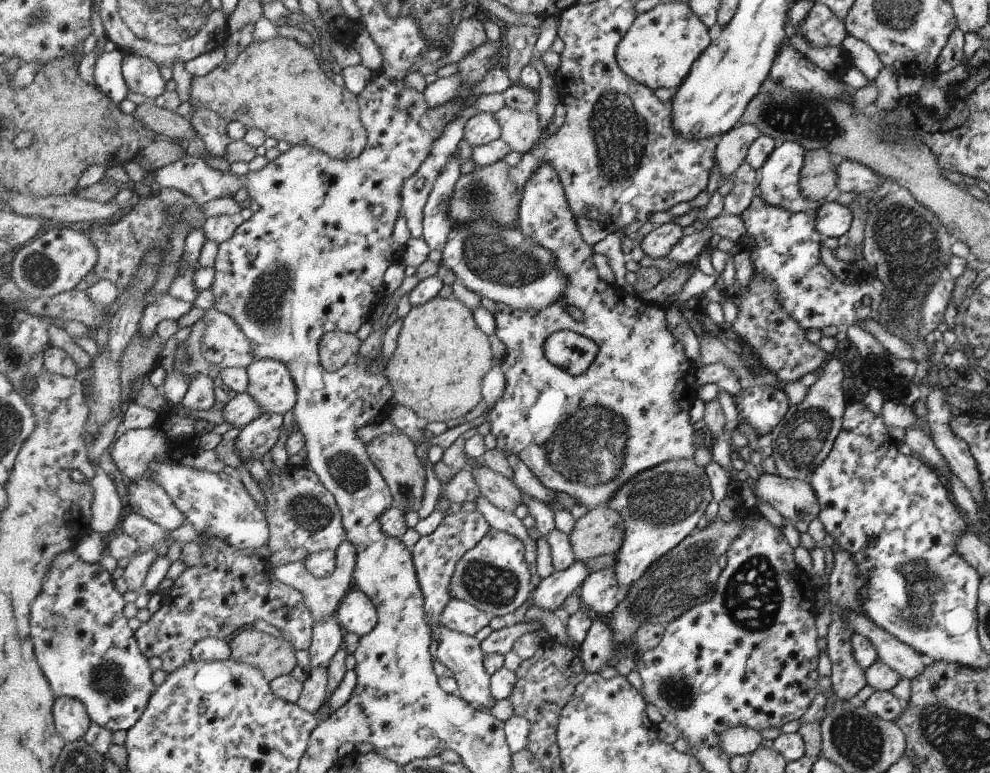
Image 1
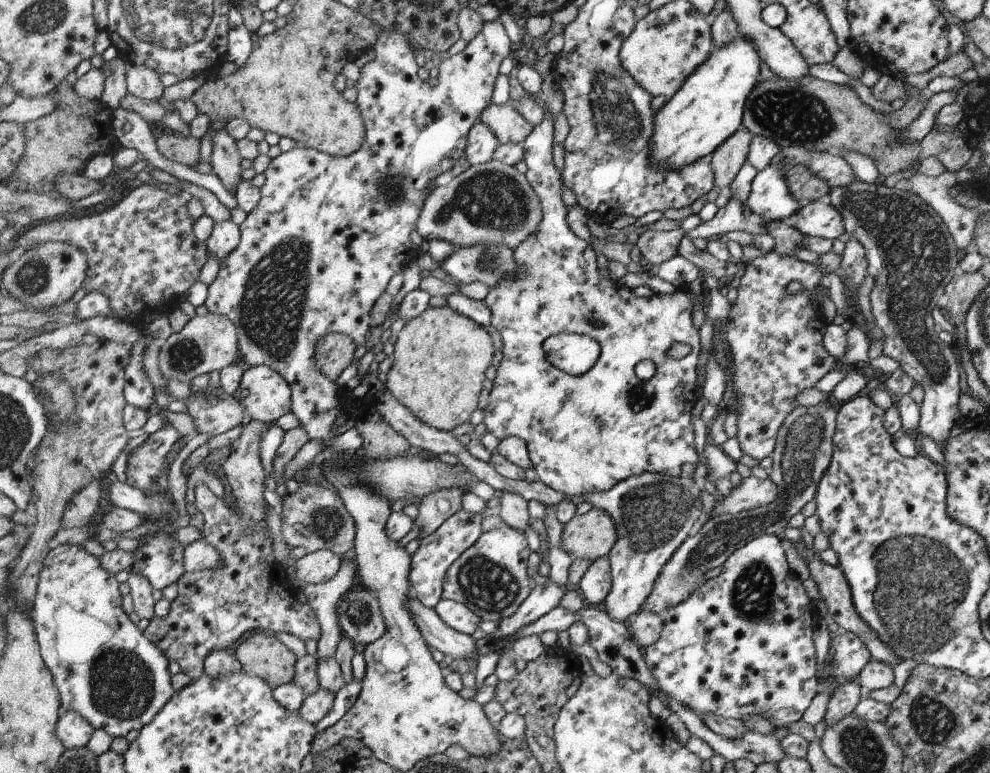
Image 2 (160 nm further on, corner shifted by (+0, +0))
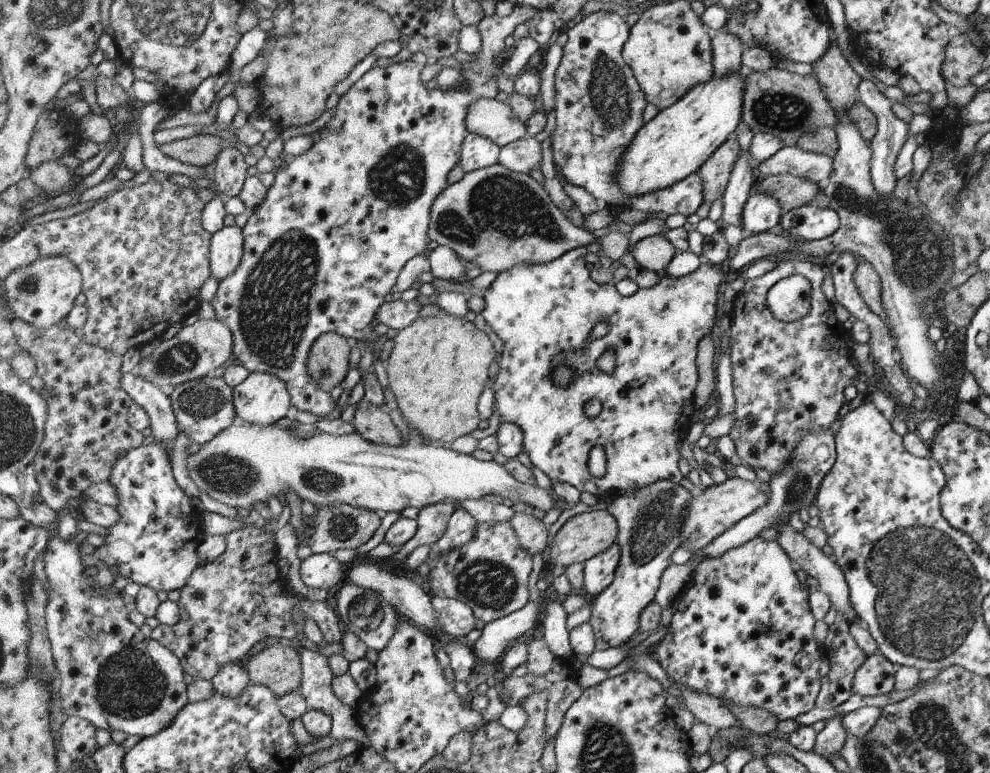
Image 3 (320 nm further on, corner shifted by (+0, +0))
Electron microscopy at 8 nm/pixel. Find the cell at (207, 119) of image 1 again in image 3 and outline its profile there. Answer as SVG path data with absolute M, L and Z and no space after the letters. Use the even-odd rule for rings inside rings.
M228 147L219 152L215 160L214 180L216 188L226 196L238 197L247 180L248 167L244 155L237 149Z

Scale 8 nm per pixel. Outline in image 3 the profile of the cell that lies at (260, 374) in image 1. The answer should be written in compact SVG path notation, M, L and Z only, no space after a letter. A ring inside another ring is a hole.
M260 371L234 387L234 404L241 422L273 425L286 416L293 401L285 381Z

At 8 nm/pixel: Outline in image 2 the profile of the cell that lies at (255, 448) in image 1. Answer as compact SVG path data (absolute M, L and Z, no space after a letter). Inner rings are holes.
M247 420L244 425L242 436L234 444L234 452L222 464L222 470L236 499L237 511L231 511L223 498L214 495L206 481L200 481L195 488L193 509L204 515L205 522L202 539L218 549L221 564L216 568L186 571L177 582L178 596L174 600L173 611L166 618L156 616L145 631L146 636L166 652L170 660L176 660L182 671L193 680L205 674L205 660L212 650L226 651L248 630L265 630L269 634L287 632L304 642L308 638L318 641L321 635L321 625L309 600L300 588L296 590L296 586L290 586L286 565L280 566L281 562L276 560L272 551L273 539L266 525L269 504L263 495L266 480L260 462L260 434L270 428L270 424Z

